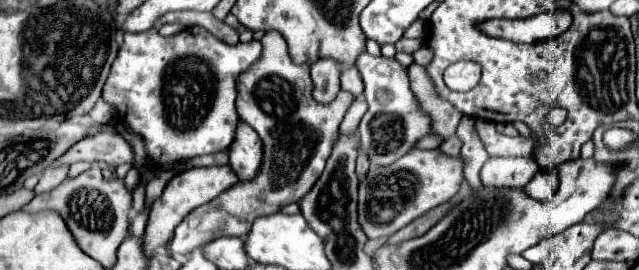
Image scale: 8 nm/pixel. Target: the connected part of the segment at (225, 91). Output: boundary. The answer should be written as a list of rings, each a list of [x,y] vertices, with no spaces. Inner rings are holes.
[[[193,26],[163,38],[157,28],[125,34],[103,98],[117,108],[119,118],[143,136],[151,160],[183,160],[201,154],[217,154],[229,148],[235,126],[235,80],[261,56],[261,42],[229,46],[205,28]]]

